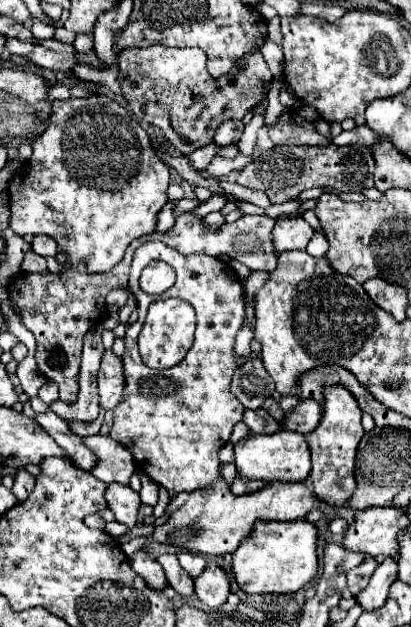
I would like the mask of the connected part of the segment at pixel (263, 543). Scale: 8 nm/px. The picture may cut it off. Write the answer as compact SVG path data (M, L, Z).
M305 519L255 521L251 533L231 553L231 569L239 589L249 595L295 593L317 575L317 529Z

